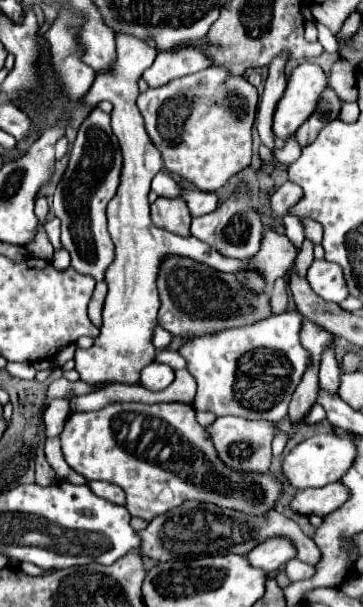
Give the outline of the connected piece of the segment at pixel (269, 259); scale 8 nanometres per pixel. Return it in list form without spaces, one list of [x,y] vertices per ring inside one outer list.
[[[115,33],[117,43],[117,57],[109,65],[107,71],[97,71],[91,89],[79,99],[81,105],[97,105],[99,101],[107,99],[113,103],[111,111],[111,127],[113,135],[119,141],[121,155],[123,155],[123,167],[121,167],[121,183],[117,189],[117,195],[111,199],[107,207],[107,219],[109,219],[109,233],[115,243],[115,259],[105,271],[105,281],[109,285],[105,305],[103,305],[103,327],[99,337],[95,339],[95,345],[91,349],[77,349],[75,351],[75,369],[79,371],[81,379],[87,383],[137,383],[139,371],[153,363],[155,359],[155,347],[151,343],[153,329],[157,325],[157,311],[159,311],[159,297],[157,297],[157,275],[161,263],[171,257],[189,257],[193,261],[199,261],[203,265],[209,265],[217,271],[225,273],[239,273],[239,271],[257,271],[267,285],[273,285],[275,279],[283,277],[297,255],[297,249],[291,245],[291,241],[269,227],[263,229],[261,249],[257,255],[245,261],[233,261],[227,257],[221,257],[217,251],[207,247],[203,241],[195,237],[181,237],[175,233],[167,233],[165,229],[159,229],[153,225],[149,217],[149,201],[147,195],[151,191],[151,179],[161,171],[161,159],[159,151],[151,147],[151,139],[147,139],[147,133],[143,131],[143,117],[139,115],[139,109],[135,105],[135,99],[139,95],[137,81],[141,79],[143,71],[151,67],[155,61],[157,49],[149,47],[147,41],[133,37],[129,33]]]

